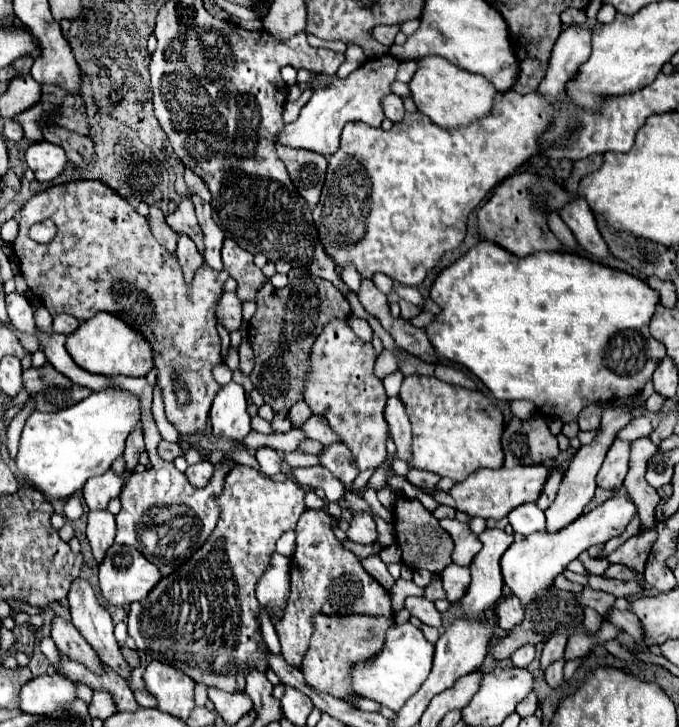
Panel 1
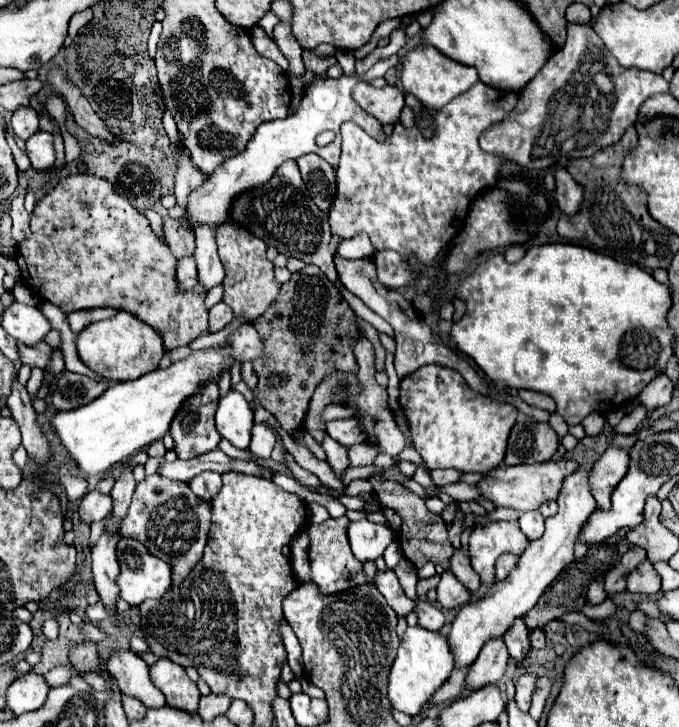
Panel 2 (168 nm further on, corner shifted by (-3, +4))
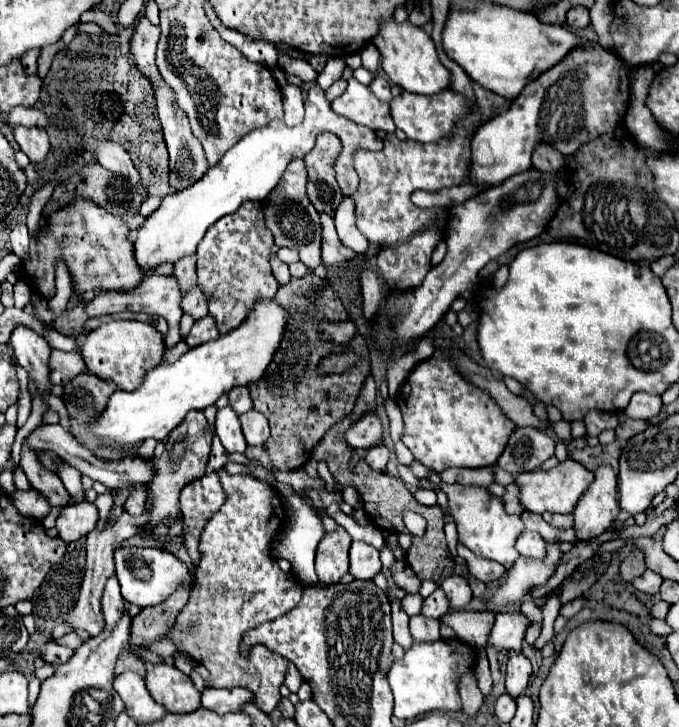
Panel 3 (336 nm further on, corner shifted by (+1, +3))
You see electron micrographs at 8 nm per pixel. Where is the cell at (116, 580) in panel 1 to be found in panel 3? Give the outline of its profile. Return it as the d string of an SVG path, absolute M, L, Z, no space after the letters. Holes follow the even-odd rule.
M136 546L118 548L114 554L114 562L116 562L116 576L122 586L124 600L128 600L130 604L136 604L140 608L160 604L182 582L194 584L194 576L188 574L188 568L174 554L168 554L160 548L136 548Z

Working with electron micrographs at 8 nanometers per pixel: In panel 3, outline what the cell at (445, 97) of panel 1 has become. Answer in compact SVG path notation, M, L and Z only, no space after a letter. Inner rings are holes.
M390 20L390 22L384 22L384 26L380 28L380 34L372 42L382 54L382 68L388 74L388 78L400 88L404 88L406 92L430 96L448 88L450 70L440 62L432 38L422 28L412 26L410 22L396 24L394 20Z

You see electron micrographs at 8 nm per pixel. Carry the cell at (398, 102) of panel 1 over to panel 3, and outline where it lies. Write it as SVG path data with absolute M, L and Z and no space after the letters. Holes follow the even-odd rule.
M356 78L348 80L346 92L334 100L334 110L358 124L364 124L372 130L394 132L394 120L390 114L390 102L378 100L372 90L360 84Z

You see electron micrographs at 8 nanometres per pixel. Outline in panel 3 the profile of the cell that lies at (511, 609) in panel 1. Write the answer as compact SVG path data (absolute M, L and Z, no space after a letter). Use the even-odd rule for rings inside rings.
M510 650L508 664L506 664L506 692L514 694L514 698L524 694L528 680L530 680L530 674L532 674L532 664L524 656L524 652Z

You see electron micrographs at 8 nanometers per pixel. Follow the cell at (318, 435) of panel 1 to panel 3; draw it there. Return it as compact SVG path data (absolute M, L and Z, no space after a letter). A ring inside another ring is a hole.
M374 412L364 414L358 422L354 422L346 432L344 440L352 448L372 448L382 440L382 424Z

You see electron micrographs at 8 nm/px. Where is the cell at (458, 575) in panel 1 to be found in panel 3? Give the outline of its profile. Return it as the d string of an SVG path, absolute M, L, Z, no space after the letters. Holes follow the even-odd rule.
M436 588L434 594L428 596L422 604L422 614L430 618L442 618L444 614L448 614L448 610L450 610L450 602L442 588Z

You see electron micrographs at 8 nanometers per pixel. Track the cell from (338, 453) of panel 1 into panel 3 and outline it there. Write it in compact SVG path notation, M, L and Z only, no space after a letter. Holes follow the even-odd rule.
M374 446L366 452L364 462L368 462L370 468L374 470L386 470L386 462L388 462L388 448L386 446Z

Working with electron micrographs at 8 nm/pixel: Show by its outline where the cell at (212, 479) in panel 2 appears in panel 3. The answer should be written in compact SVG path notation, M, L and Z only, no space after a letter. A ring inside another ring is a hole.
M216 472L186 484L180 492L180 510L186 522L184 526L186 546L188 546L188 552L192 554L194 564L200 560L200 552L198 552L200 530L204 528L204 522L216 510L220 510L222 504L224 504L224 492Z

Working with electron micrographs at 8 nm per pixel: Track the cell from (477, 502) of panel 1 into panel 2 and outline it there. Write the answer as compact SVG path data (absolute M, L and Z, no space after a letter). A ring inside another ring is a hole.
M560 459L560 461L546 461L546 463L534 463L534 465L514 465L514 467L498 467L490 471L480 483L482 497L490 499L496 507L510 507L518 511L532 511L538 509L542 503L556 501L562 489L562 481L572 475L580 467L578 461L572 459Z

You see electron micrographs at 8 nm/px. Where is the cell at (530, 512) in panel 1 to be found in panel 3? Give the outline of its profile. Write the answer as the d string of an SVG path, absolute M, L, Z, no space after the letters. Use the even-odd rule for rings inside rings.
M524 530L524 532L518 536L516 550L518 550L522 556L528 556L528 558L540 558L540 554L544 554L544 538L542 538L538 532Z

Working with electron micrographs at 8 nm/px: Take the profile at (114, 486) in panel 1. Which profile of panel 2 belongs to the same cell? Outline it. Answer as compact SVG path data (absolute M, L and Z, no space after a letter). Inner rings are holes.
M90 491L84 495L80 507L78 507L78 513L80 513L80 521L82 523L96 523L96 521L102 521L108 513L112 511L112 499L110 495L102 495L98 491Z

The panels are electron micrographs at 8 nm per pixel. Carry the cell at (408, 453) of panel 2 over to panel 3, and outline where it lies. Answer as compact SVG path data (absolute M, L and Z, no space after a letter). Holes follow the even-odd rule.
M432 472L429 479L438 484L448 496L448 512L456 520L458 540L464 546L468 546L476 556L499 562L506 569L510 568L520 556L518 550L516 550L516 538L524 530L522 520L518 516L506 514L504 506L502 506L502 500L492 496L492 494L488 494L482 488L462 486L462 484L446 486L446 484L442 484L440 475L437 472Z

